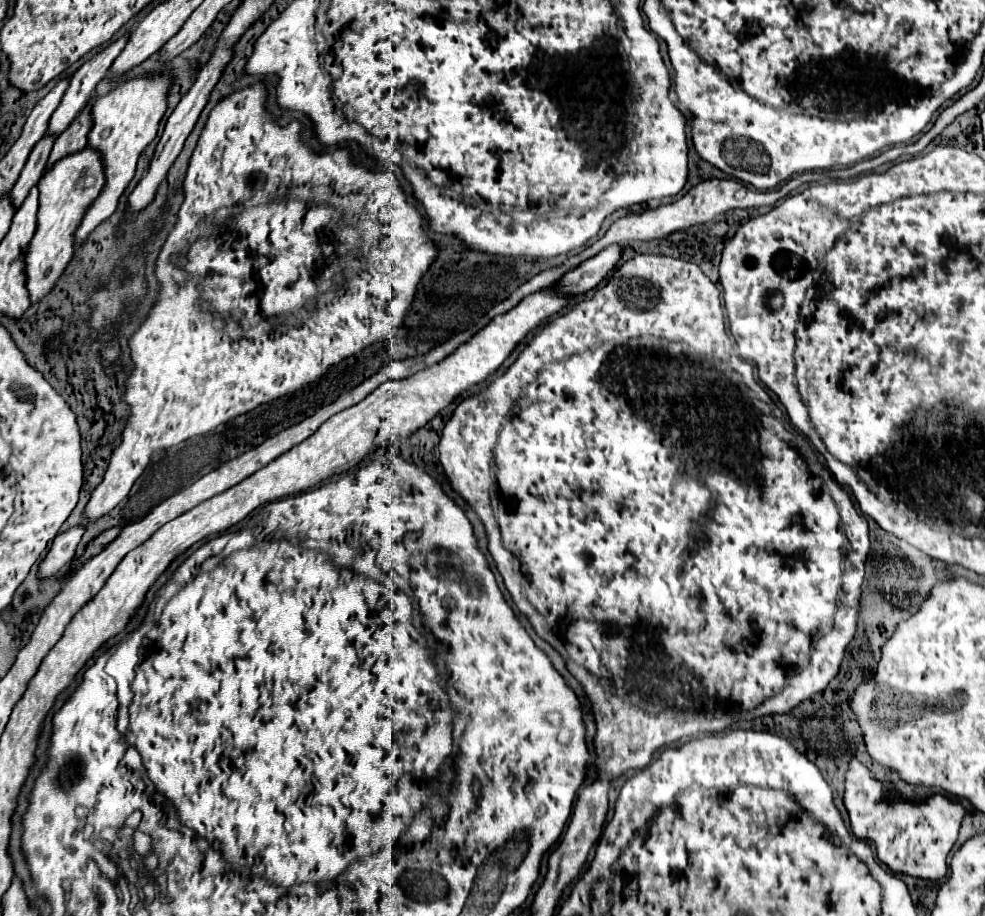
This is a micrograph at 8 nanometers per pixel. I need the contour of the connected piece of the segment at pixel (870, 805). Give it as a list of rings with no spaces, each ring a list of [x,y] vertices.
[[[852,759],[846,771],[844,807],[850,815],[852,833],[858,839],[870,841],[876,847],[878,859],[894,873],[912,875],[918,879],[938,881],[948,873],[948,853],[956,843],[964,807],[944,795],[934,795],[924,803],[888,801],[882,785],[870,777],[866,765]]]

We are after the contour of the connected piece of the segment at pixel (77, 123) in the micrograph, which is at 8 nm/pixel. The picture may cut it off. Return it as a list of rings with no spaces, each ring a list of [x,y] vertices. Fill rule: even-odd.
[[[86,105],[86,109],[82,109],[82,115],[78,115],[70,123],[70,129],[66,129],[66,133],[60,133],[56,137],[48,165],[66,157],[66,153],[76,153],[76,151],[84,149],[88,145],[88,133],[90,133],[92,123],[94,123],[94,119],[90,117],[90,105]]]

